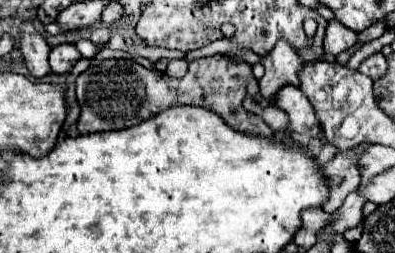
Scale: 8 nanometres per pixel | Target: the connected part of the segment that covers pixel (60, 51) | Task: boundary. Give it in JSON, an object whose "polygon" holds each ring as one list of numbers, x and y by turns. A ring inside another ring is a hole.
{"polygon":[[73,45,53,47,49,53,49,65,53,73,71,73,73,65,81,59,79,51]]}

